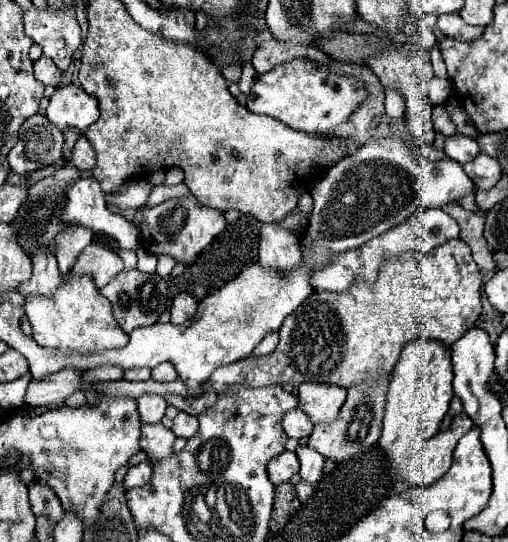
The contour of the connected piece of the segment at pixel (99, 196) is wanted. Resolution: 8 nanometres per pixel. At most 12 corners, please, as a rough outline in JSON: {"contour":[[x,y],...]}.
{"contour":[[95,178],[65,190],[65,224],[109,234],[121,248],[137,250],[139,228],[107,210]]}

